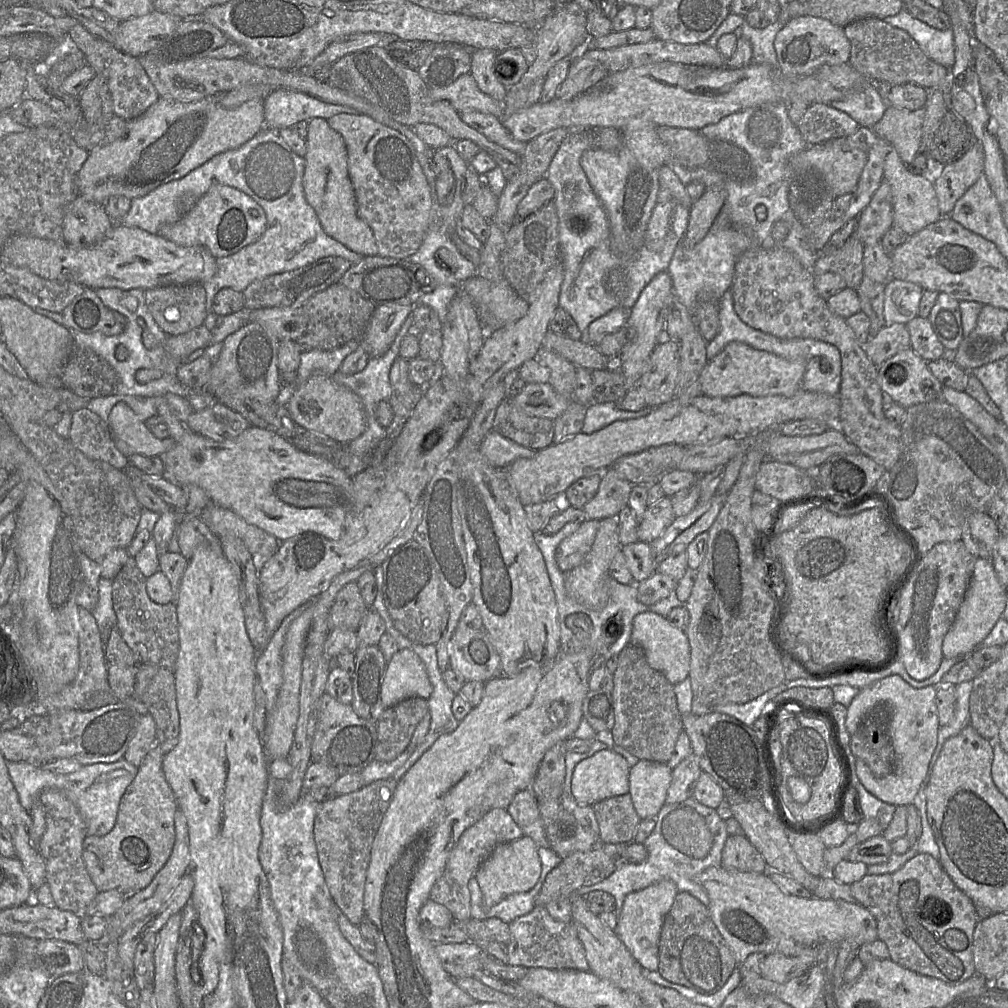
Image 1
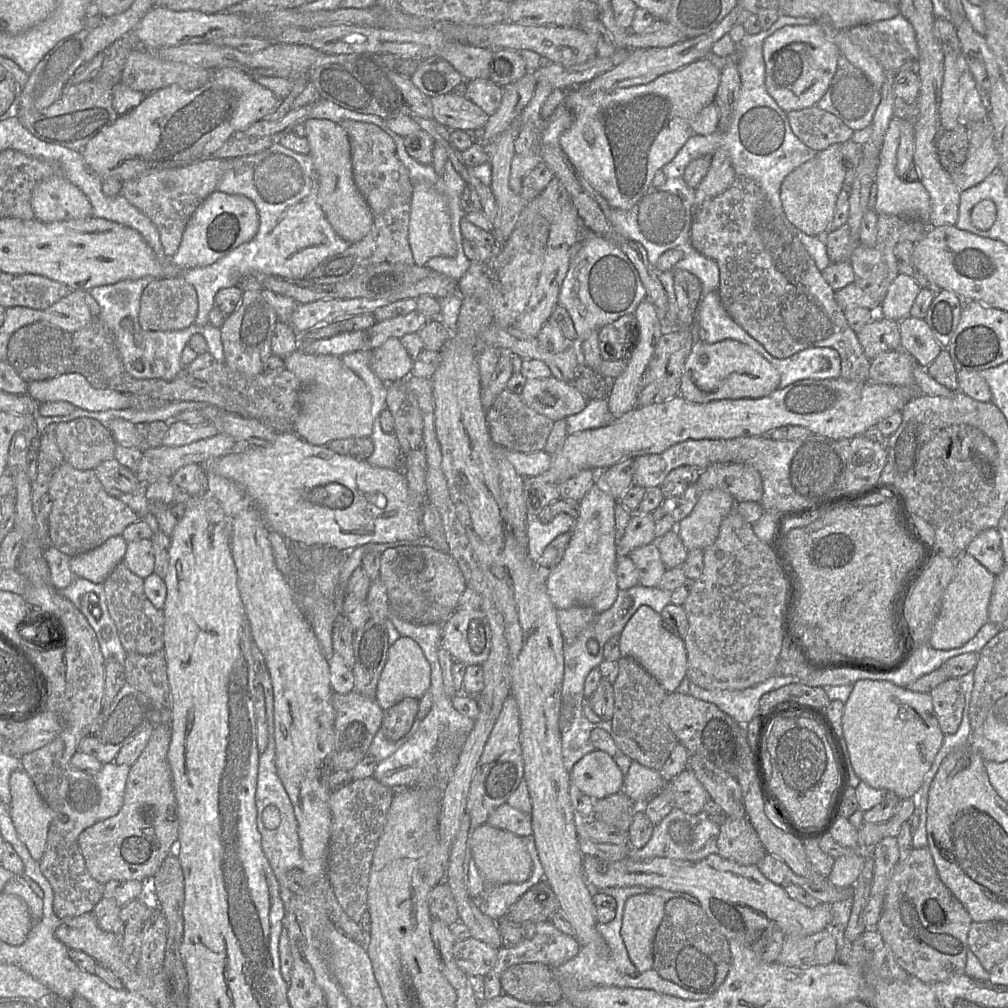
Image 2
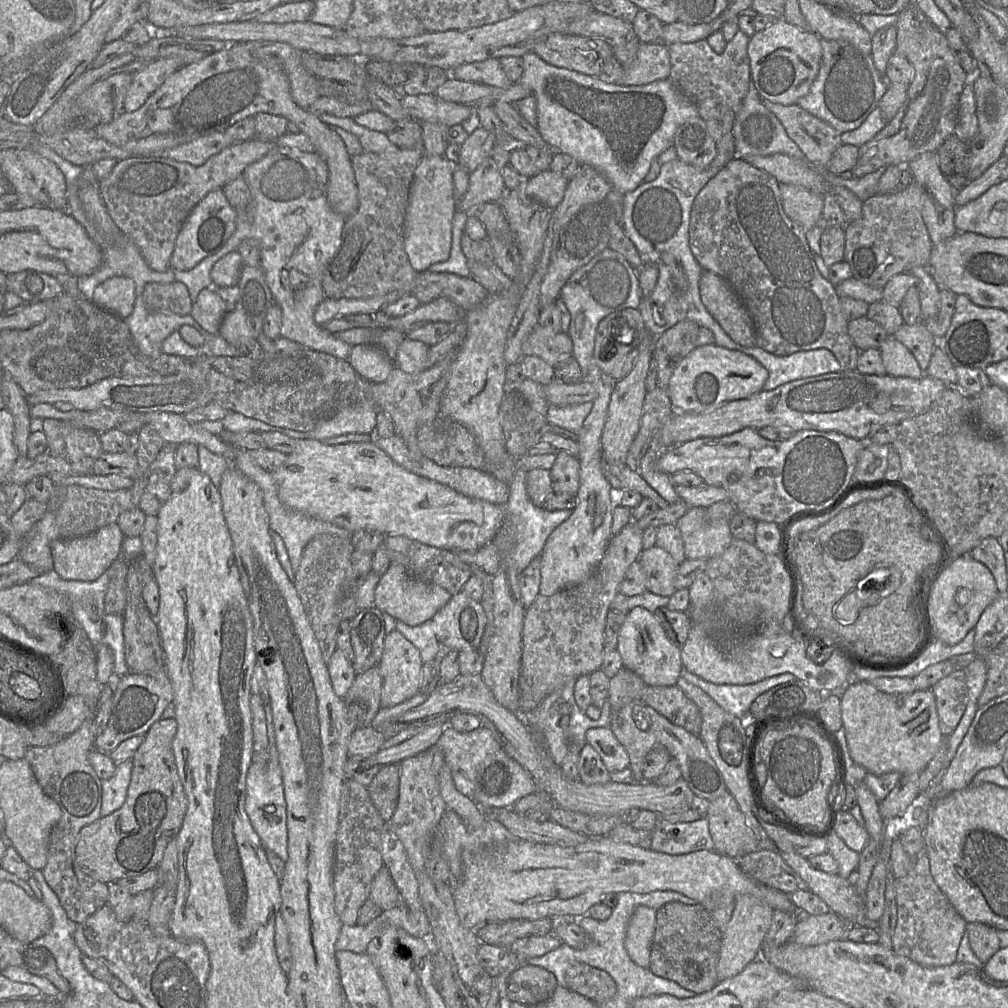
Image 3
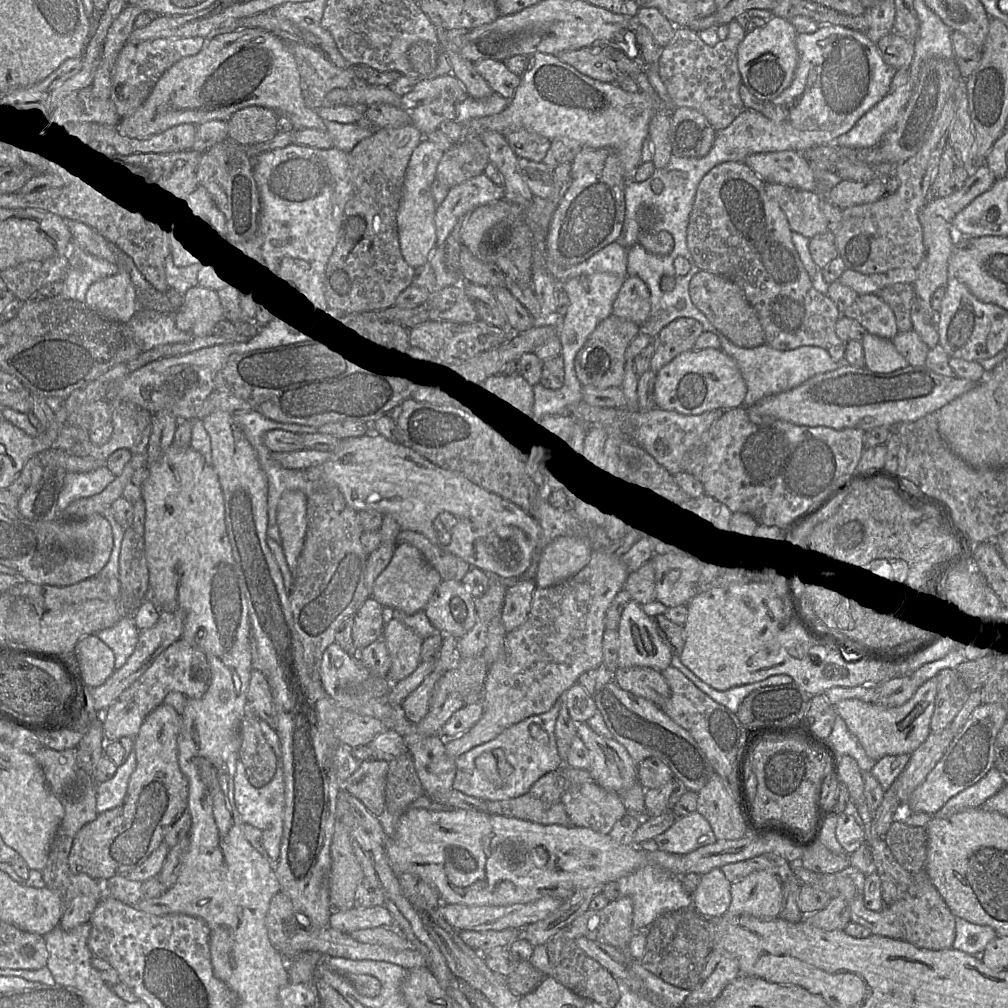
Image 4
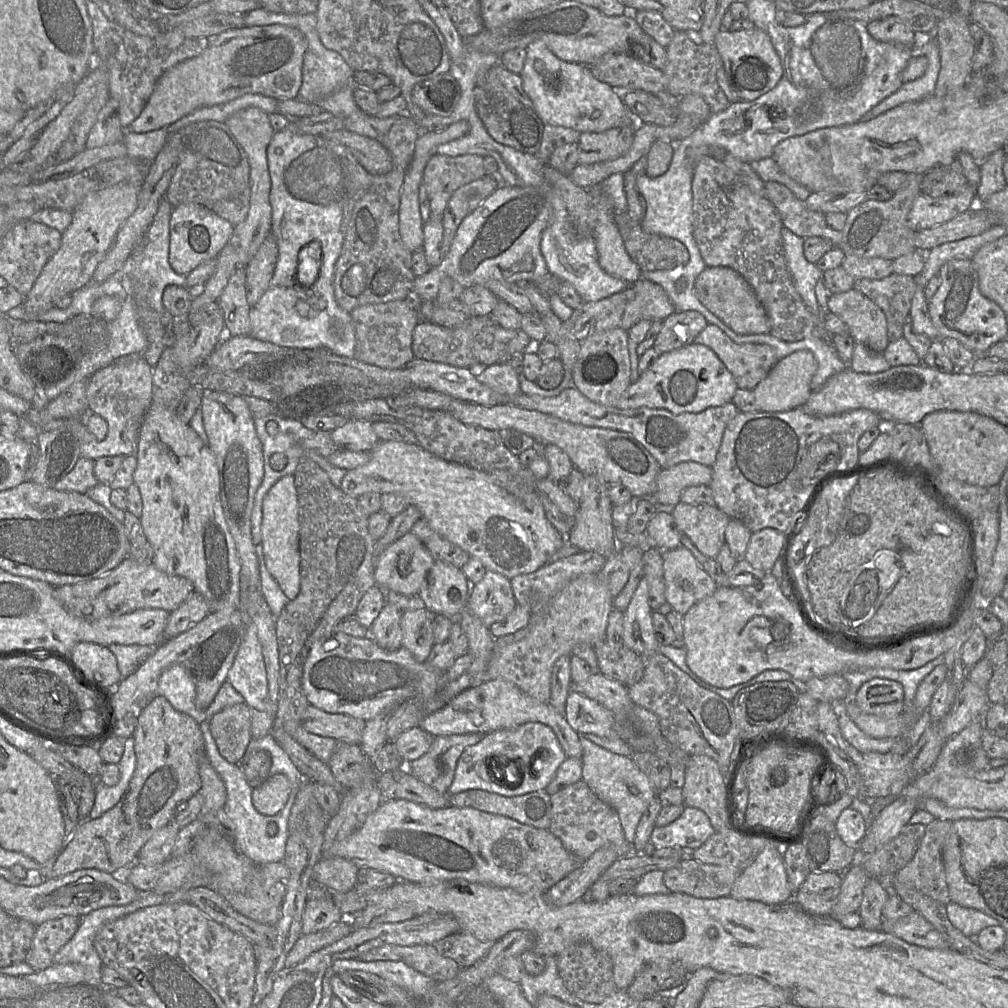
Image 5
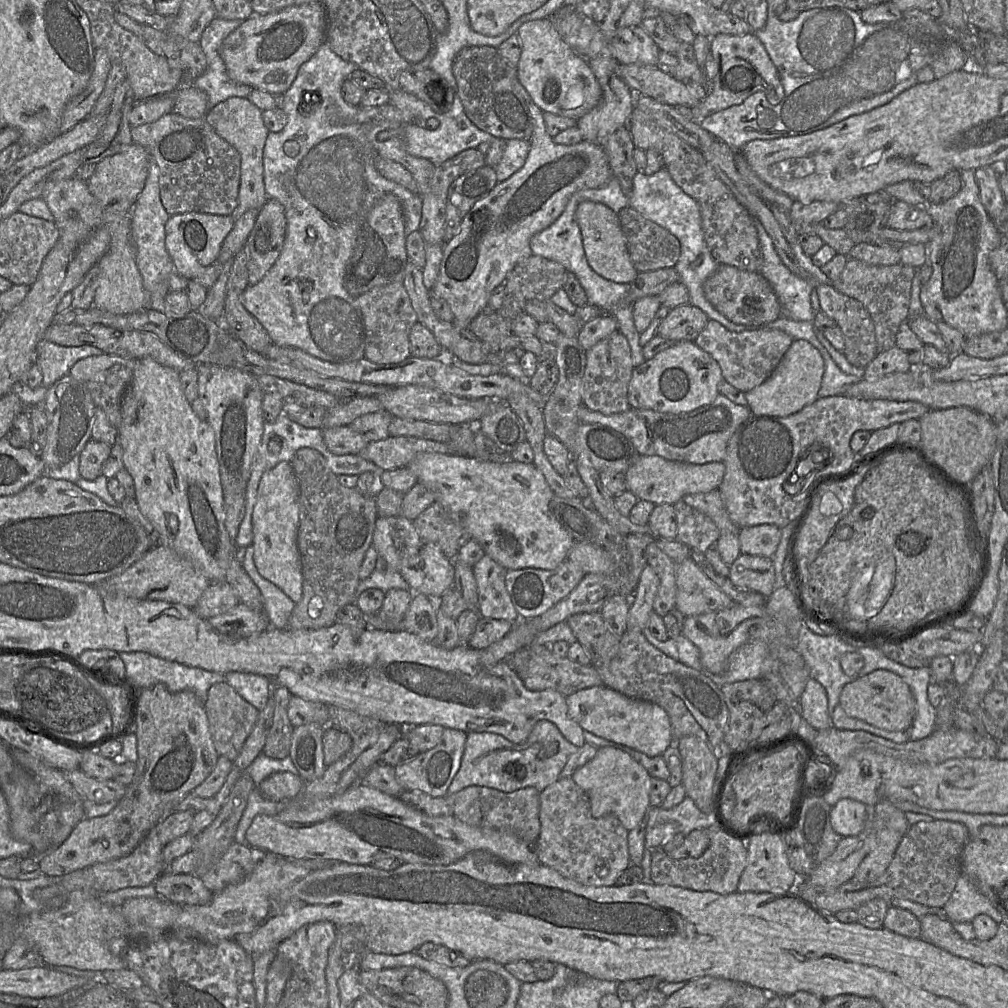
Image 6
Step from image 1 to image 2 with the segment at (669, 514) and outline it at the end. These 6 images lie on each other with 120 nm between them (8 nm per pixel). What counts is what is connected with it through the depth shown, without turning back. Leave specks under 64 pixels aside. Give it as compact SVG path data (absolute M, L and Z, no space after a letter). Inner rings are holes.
M633 513L621 538L617 540L618 557L629 556L634 549L656 543L655 522L651 513Z

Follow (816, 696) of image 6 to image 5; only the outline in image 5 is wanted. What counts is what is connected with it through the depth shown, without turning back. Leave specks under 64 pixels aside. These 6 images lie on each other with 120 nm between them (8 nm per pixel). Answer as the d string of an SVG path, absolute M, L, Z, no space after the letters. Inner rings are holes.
M818 702L817 718L819 731L826 735L827 739L844 753L847 753L858 769L858 766L862 764L863 753L854 748L843 737L838 725L837 716L833 711L833 704L831 702Z

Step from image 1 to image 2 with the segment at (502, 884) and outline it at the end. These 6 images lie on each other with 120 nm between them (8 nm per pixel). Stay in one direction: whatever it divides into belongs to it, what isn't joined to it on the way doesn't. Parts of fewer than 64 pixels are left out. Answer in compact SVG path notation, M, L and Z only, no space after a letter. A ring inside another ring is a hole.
M487 823L482 824L473 832L472 858L484 882L489 887L504 883L521 883L528 880L532 873L532 861L525 838Z

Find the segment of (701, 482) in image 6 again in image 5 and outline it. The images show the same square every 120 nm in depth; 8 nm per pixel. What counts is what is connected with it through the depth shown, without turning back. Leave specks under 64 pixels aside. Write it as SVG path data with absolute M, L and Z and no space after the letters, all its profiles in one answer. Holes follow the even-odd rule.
M682 462L662 468L657 477L657 489L648 497L652 503L677 505L682 492L691 486L709 485L712 467L698 462Z

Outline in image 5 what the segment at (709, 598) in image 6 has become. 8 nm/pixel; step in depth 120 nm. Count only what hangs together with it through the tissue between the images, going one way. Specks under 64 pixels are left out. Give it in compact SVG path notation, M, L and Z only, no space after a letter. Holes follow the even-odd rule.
M684 546L663 552L666 602L683 616L718 585Z

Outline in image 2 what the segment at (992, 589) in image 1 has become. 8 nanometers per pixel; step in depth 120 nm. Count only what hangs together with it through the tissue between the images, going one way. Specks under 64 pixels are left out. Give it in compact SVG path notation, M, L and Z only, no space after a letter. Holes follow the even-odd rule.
M962 553L956 561L955 574L943 592L940 610L933 624L929 644L934 649L959 648L972 639L989 621L988 605L996 576L972 555Z

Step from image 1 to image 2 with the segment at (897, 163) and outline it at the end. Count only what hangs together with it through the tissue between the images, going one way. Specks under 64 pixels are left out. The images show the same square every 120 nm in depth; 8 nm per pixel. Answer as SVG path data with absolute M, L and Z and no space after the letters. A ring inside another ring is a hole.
M894 114L884 136L884 142L879 155L878 168L875 176L877 196L875 211L883 215L898 215L919 219L927 223L930 214L930 198L923 184L917 180L905 182L895 172L896 154L900 140L901 118Z

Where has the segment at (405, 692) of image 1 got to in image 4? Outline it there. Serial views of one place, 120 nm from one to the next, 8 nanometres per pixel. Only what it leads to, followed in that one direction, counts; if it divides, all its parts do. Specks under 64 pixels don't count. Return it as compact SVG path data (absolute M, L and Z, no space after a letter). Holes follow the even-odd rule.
M396 618L385 625L383 638L391 657L388 677L394 684L417 669L424 640Z

